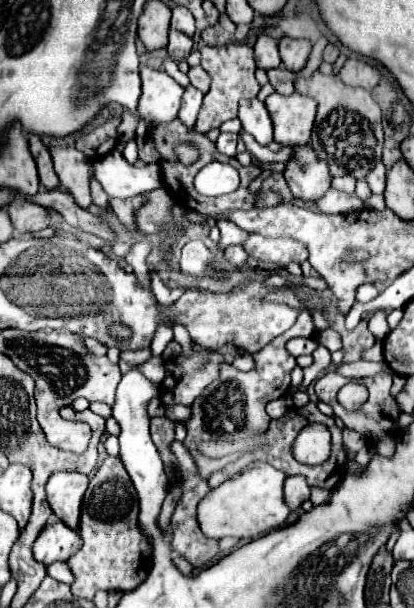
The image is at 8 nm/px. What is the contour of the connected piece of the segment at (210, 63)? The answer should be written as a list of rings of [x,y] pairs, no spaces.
[[[229,42],[225,46],[201,46],[201,68],[211,76],[211,90],[203,98],[199,118],[193,126],[195,132],[207,134],[213,128],[219,128],[225,120],[237,118],[237,104],[241,98],[255,98],[259,92],[259,82],[255,80],[255,60],[253,48],[243,48],[239,42]]]

